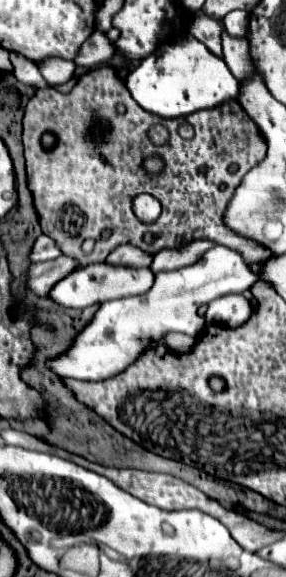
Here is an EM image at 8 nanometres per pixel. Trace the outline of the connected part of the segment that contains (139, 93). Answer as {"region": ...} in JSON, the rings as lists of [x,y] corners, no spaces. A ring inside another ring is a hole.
{"region":[[[181,33],[179,37],[167,41],[155,55],[147,57],[133,73],[129,73],[125,77],[125,87],[145,111],[163,119],[175,119],[187,117],[201,109],[213,109],[229,99],[237,99],[241,83],[231,75],[221,57],[215,57],[193,35]]]}

